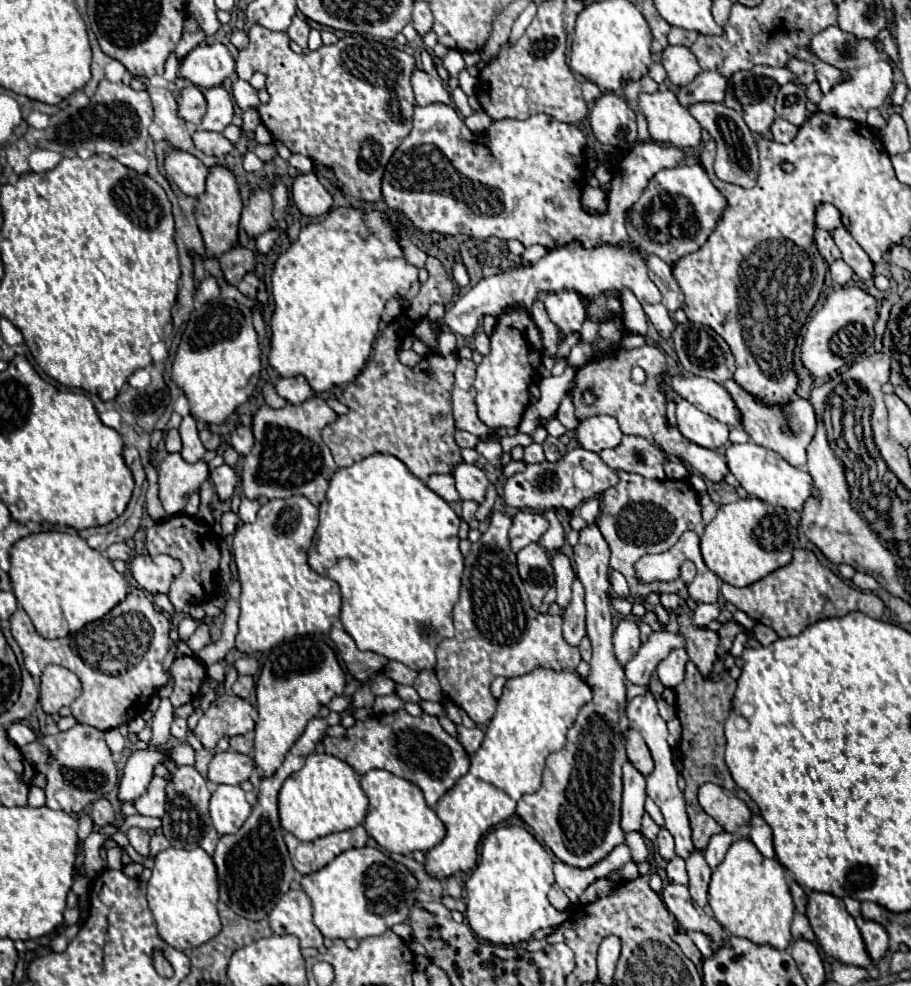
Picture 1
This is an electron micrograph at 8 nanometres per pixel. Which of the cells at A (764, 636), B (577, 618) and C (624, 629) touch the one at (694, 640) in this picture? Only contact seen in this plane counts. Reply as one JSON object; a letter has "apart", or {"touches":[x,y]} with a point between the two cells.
{"A":"apart","B":"apart","C":"apart"}

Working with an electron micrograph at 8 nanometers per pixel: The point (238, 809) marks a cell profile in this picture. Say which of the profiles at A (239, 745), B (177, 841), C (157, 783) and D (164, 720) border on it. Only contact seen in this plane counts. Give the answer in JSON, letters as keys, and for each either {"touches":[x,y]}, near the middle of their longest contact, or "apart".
{"A":"apart","B":{"touches":[209,813]},"C":"apart","D":"apart"}

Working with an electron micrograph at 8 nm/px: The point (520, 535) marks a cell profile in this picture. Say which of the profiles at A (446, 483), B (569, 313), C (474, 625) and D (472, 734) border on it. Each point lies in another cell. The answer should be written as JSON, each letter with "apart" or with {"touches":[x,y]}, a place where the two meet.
{"A":"apart","B":"apart","C":{"touches":[508,537]},"D":"apart"}

